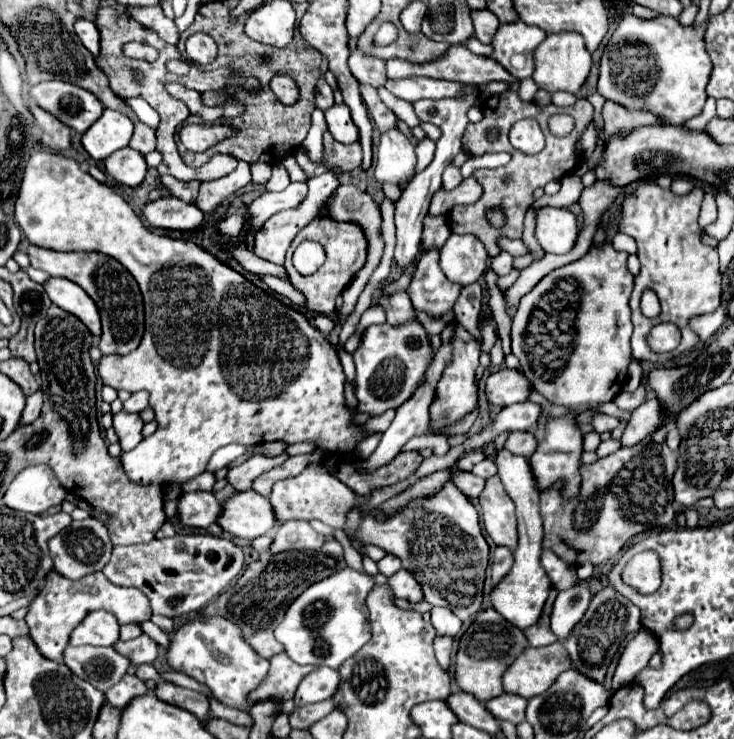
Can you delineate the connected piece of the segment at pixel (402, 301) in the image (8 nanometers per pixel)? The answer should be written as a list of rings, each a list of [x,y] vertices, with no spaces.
[[[397,290],[389,296],[383,292],[377,296],[377,304],[385,310],[389,324],[403,324],[405,320],[415,318],[415,308],[405,290]]]

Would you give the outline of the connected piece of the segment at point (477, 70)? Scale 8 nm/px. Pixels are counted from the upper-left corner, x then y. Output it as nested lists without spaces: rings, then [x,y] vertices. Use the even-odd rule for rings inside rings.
[[[451,46],[443,56],[439,56],[433,62],[425,62],[425,64],[413,64],[413,62],[405,62],[398,58],[389,59],[386,62],[387,78],[402,79],[411,76],[429,76],[429,78],[441,78],[441,80],[455,80],[455,82],[463,82],[463,84],[479,84],[485,86],[491,80],[505,80],[505,82],[517,82],[513,76],[509,76],[509,72],[505,72],[499,64],[495,64],[493,58],[483,58],[483,56],[475,56],[473,52],[467,50],[467,46]]]

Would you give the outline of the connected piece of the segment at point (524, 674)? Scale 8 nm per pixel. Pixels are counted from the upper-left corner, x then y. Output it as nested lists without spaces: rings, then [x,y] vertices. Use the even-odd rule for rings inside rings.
[[[561,642],[541,648],[529,646],[527,652],[515,658],[515,664],[511,664],[511,668],[503,674],[503,688],[511,694],[525,694],[525,698],[529,698],[527,694],[537,696],[543,694],[569,666],[571,658]]]

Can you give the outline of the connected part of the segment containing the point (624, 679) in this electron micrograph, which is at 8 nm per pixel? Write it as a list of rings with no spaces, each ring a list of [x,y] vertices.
[[[639,630],[629,640],[629,644],[625,646],[625,650],[619,658],[619,664],[617,664],[613,680],[611,680],[613,690],[631,684],[635,680],[635,676],[649,664],[651,656],[655,652],[659,652],[659,642],[645,630]]]

